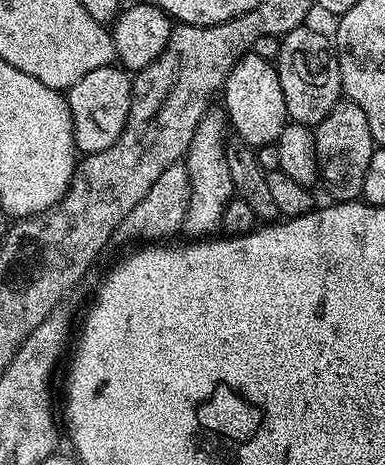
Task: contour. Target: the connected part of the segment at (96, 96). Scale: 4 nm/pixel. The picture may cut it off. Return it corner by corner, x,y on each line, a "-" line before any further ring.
116,64
94,68
94,72
86,72
78,84
66,91
66,97
72,113
77,151
81,155
102,152
110,148
110,144
122,136
122,128
126,128
126,116
130,112
132,99
132,78

